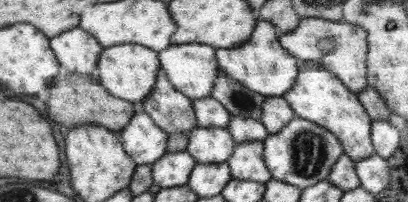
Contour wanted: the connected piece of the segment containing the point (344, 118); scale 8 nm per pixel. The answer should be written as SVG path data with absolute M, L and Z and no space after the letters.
M302 63L302 67L303 72L298 72L299 84L295 84L295 88L291 87L291 92L286 92L287 96L282 96L295 116L323 125L323 128L334 133L341 141L345 154L356 162L369 158L375 152L370 137L373 120L360 103L357 94L351 92L334 73L319 64L313 66Z

